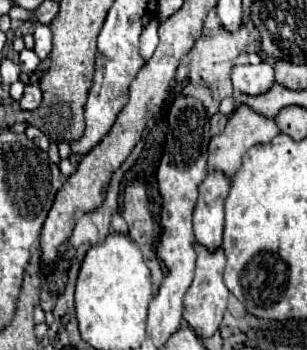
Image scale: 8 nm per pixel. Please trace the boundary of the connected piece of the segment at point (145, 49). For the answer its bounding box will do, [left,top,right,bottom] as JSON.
[140,19,158,59]

